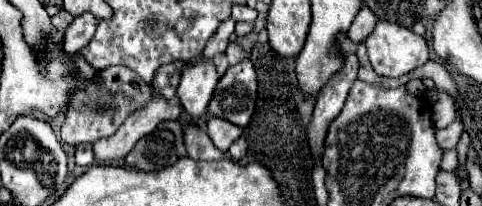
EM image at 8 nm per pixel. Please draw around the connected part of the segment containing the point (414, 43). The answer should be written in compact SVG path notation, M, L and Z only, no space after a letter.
M378 21L374 31L366 37L366 47L368 47L368 57L374 67L374 71L380 77L402 77L430 61L430 49L424 37L412 33L410 29L404 29L396 23L388 21Z

